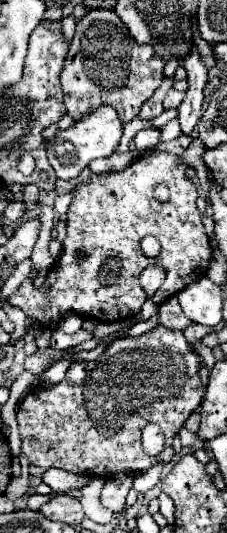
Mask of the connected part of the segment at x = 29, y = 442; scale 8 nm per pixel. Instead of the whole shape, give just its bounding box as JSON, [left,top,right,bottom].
[18,325,206,477]

